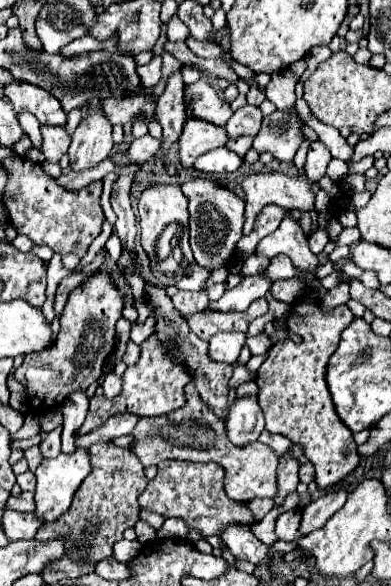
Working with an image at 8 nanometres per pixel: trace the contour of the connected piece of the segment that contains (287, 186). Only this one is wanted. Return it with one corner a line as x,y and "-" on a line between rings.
305,138
294,157
293,162
296,164
297,171
299,171
297,177
287,177
287,175
283,175
283,173
267,173
267,175
261,175
261,173
259,173
259,175
249,175
249,177
243,181
243,191
245,191
245,195
247,195
243,235
249,235
249,233
251,233
257,213
259,213
265,205
269,205
269,203
281,205
283,209
299,209
299,211
313,211
313,209
315,209
315,195
313,195
311,183
309,183
309,179
307,179
307,175
305,175
303,171
310,144
310,140

